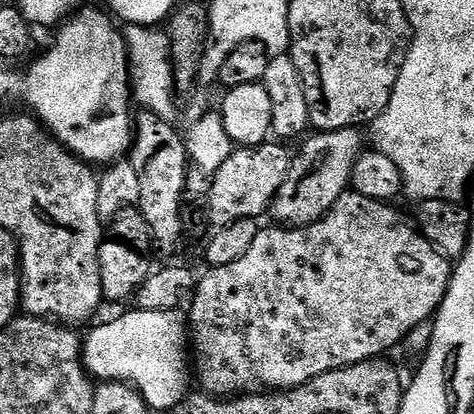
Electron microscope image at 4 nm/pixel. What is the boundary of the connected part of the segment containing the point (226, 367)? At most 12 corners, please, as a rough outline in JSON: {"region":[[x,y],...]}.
{"region":[[344,192],[198,277],[216,398],[387,354],[453,264]]}

